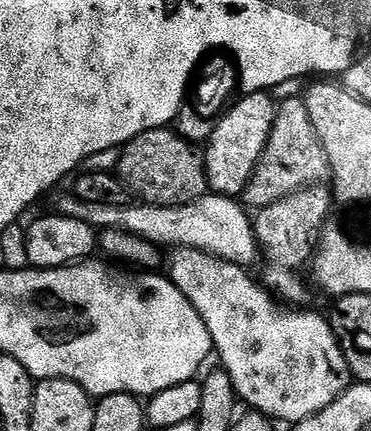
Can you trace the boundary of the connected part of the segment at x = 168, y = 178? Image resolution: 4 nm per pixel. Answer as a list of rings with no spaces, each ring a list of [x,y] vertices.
[[[168,127],[147,130],[124,145],[120,149],[115,172],[121,183],[140,203],[155,206],[183,206],[187,202],[195,202],[200,196],[206,195],[209,187],[205,177],[204,155],[194,145],[179,138],[177,133]]]

